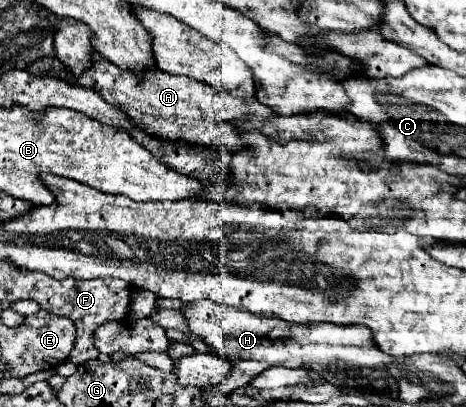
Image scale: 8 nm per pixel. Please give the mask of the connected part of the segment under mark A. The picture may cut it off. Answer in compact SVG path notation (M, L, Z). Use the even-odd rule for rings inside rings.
M96 58L92 68L84 72L82 78L70 78L72 84L80 84L86 88L94 88L106 102L118 104L118 108L126 110L128 116L134 118L134 122L144 124L154 132L154 136L160 138L160 132L170 132L172 138L180 136L190 142L198 142L204 146L224 146L226 150L238 152L244 148L244 142L238 138L234 128L230 126L234 120L240 120L248 114L258 114L264 118L274 116L274 112L260 104L256 98L244 100L234 98L230 94L222 94L216 88L190 80L186 76L174 76L160 70L146 72L144 80L138 80L134 72L120 70L116 64L110 64L106 58Z

